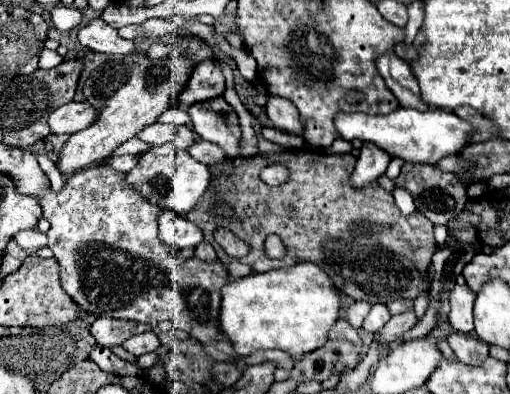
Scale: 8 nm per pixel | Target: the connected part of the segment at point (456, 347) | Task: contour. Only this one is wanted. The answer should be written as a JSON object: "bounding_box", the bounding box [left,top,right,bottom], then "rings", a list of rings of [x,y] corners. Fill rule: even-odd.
{"bounding_box":[446,331,488,365],"rings":[[[452,331],[446,341],[452,347],[454,355],[460,359],[460,363],[480,365],[488,357],[488,345],[484,341],[472,337],[472,335]]]}

